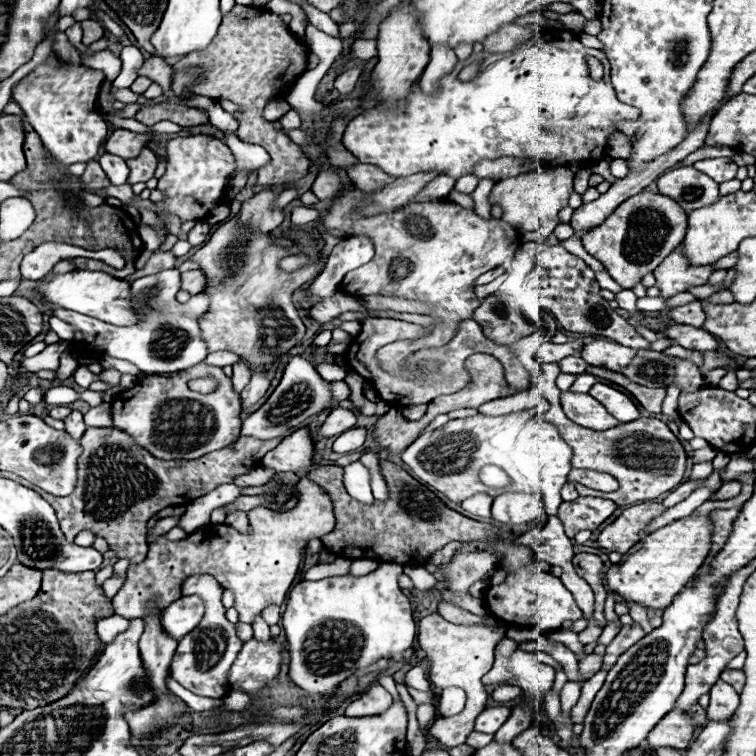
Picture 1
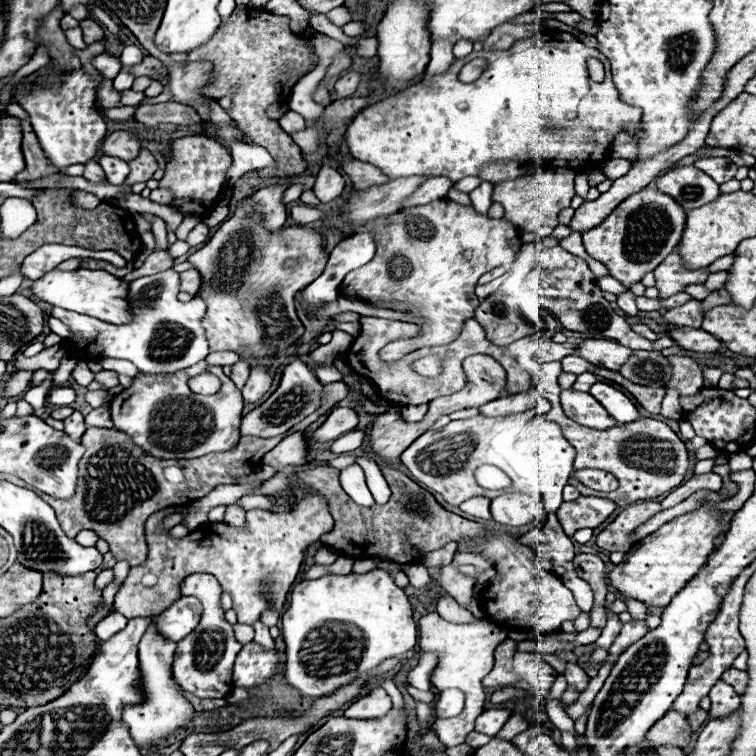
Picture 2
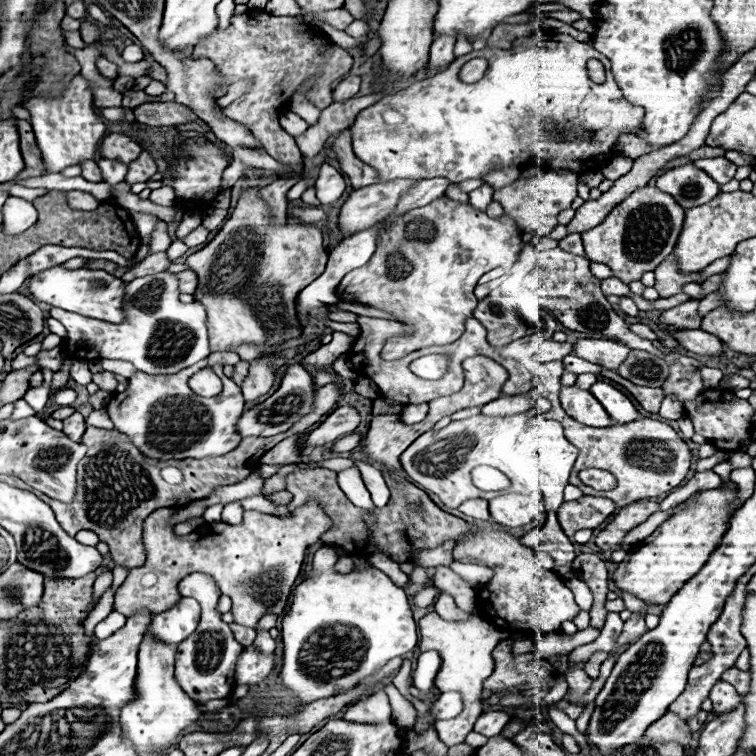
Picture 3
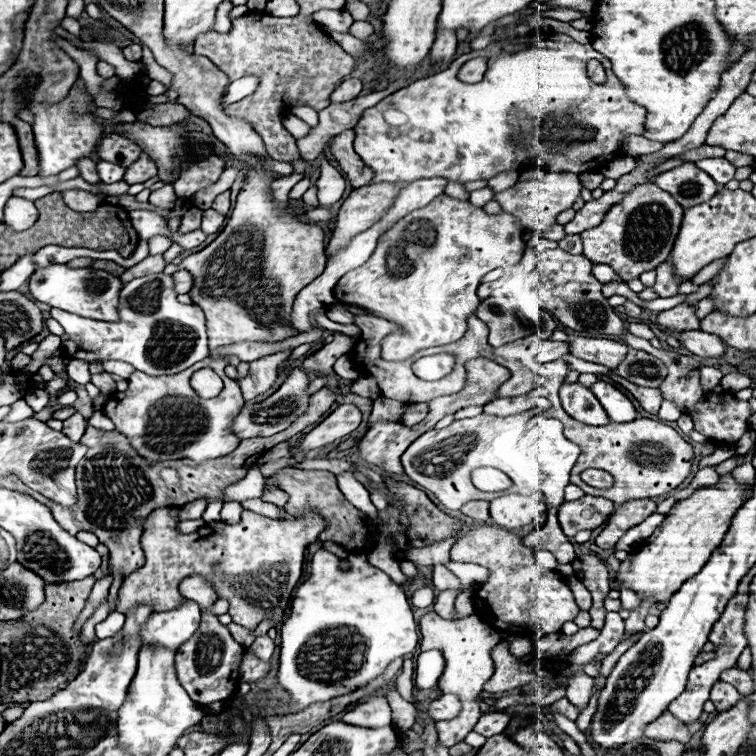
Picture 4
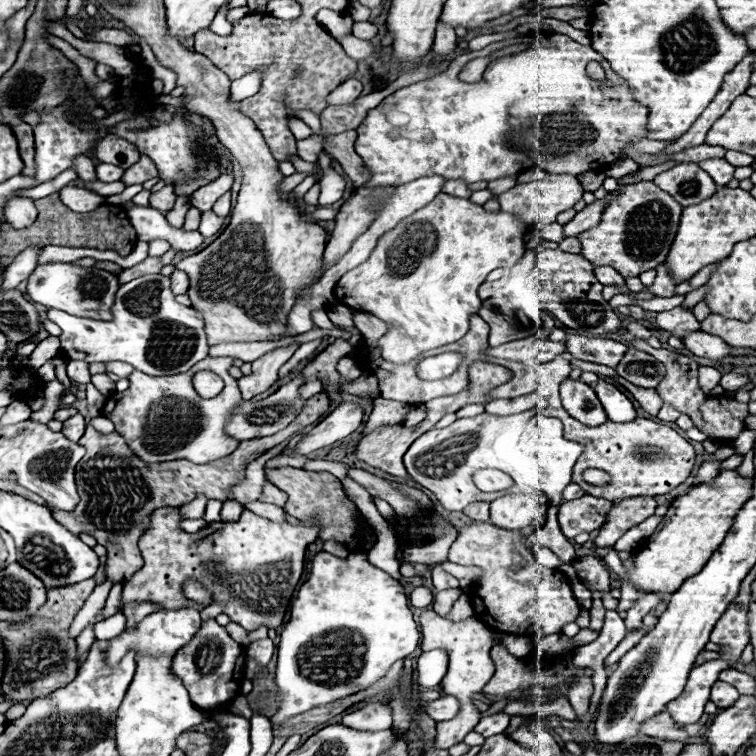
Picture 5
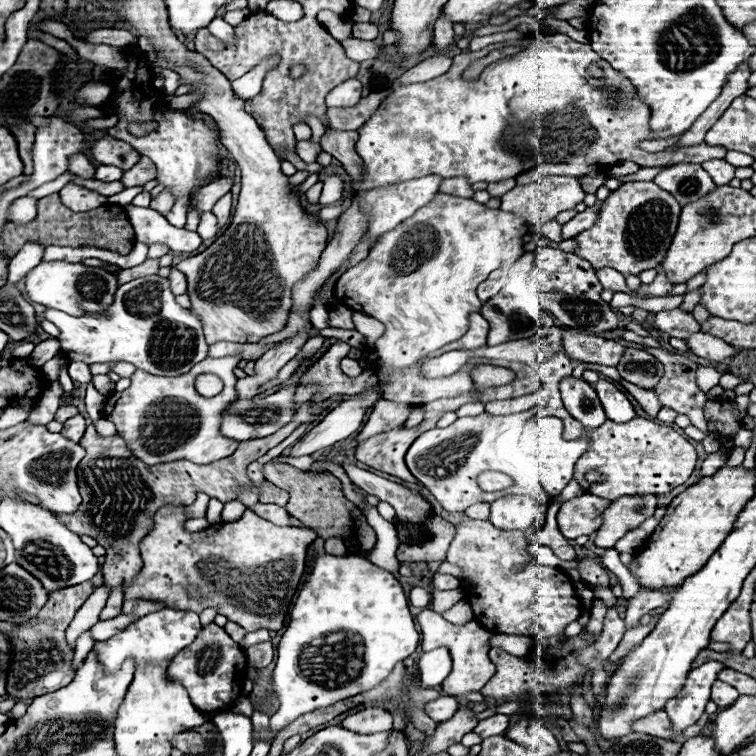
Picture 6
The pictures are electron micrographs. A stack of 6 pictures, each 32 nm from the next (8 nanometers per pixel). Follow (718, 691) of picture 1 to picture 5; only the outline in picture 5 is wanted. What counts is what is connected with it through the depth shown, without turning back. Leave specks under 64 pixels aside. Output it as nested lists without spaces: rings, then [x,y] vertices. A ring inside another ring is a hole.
[[[716,682],[714,686],[712,686],[712,696],[710,696],[710,700],[718,706],[718,708],[728,708],[728,706],[732,706],[736,700],[738,700],[738,692],[736,692],[736,688],[732,688],[730,684],[724,684],[724,682]]]

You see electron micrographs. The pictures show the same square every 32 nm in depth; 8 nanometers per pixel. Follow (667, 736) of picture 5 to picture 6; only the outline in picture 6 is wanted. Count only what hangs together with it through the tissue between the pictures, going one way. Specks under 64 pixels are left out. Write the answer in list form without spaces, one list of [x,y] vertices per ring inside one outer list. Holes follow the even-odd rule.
[[[664,710],[652,712],[650,716],[644,716],[636,722],[632,722],[632,730],[644,732],[644,734],[650,734],[650,736],[658,736],[658,738],[670,738],[672,736],[670,720],[668,720]]]

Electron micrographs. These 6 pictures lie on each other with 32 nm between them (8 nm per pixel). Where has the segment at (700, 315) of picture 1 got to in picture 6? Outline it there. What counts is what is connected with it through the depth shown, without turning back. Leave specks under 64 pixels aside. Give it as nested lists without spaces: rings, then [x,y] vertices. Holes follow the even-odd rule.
[[[680,308],[658,312],[654,322],[656,322],[656,328],[660,332],[666,332],[670,338],[688,340],[692,334],[700,332],[700,324],[692,318],[692,314],[682,312]]]

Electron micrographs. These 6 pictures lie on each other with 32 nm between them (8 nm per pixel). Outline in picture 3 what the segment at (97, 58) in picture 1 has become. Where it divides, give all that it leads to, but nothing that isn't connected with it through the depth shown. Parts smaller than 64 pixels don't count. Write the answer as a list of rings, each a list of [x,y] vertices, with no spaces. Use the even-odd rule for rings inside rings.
[[[98,58],[98,60],[96,60],[96,66],[98,66],[98,72],[100,72],[104,78],[114,78],[114,76],[116,76],[116,64],[108,62],[106,58]]]

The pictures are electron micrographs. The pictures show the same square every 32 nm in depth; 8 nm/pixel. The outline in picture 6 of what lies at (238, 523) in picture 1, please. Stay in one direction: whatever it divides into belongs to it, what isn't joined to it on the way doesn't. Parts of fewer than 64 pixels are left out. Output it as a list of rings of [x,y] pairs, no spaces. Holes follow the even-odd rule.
[[[232,500],[232,502],[226,502],[224,504],[224,510],[222,510],[222,520],[224,522],[236,522],[242,518],[244,514],[244,504],[240,500]]]

